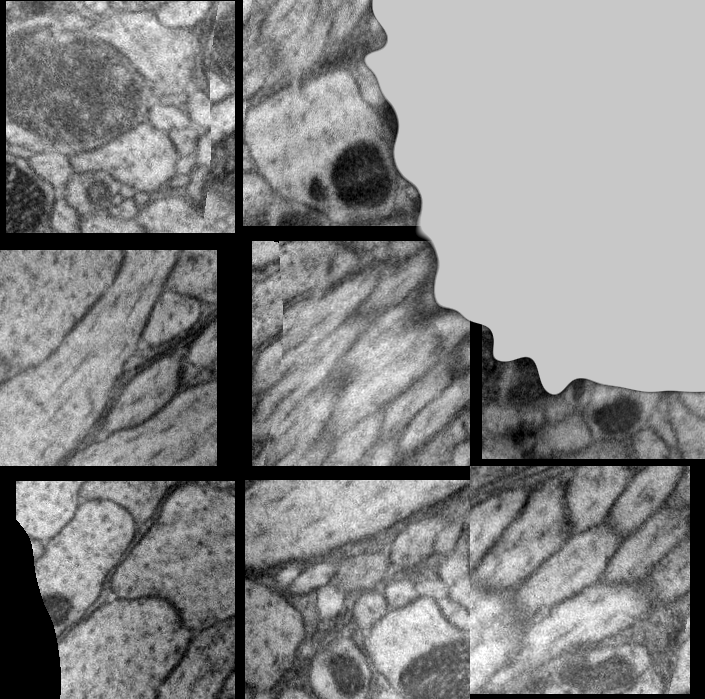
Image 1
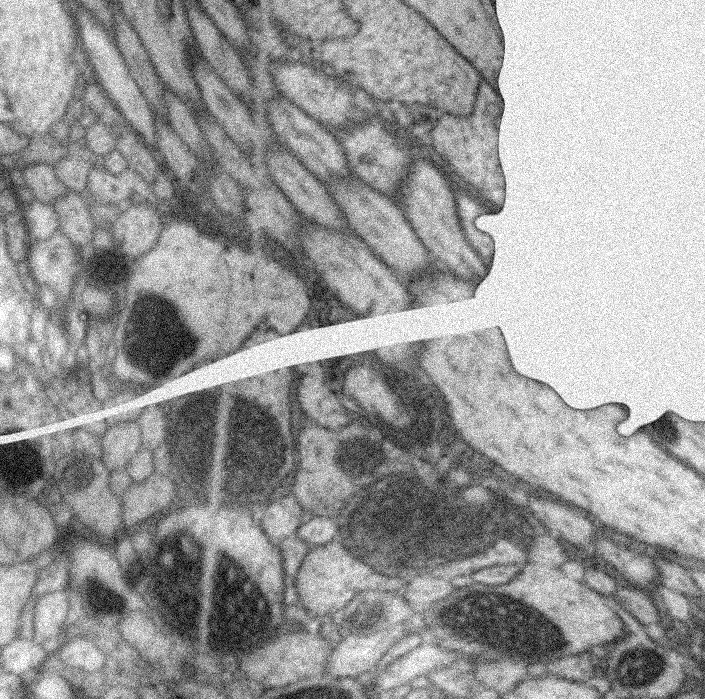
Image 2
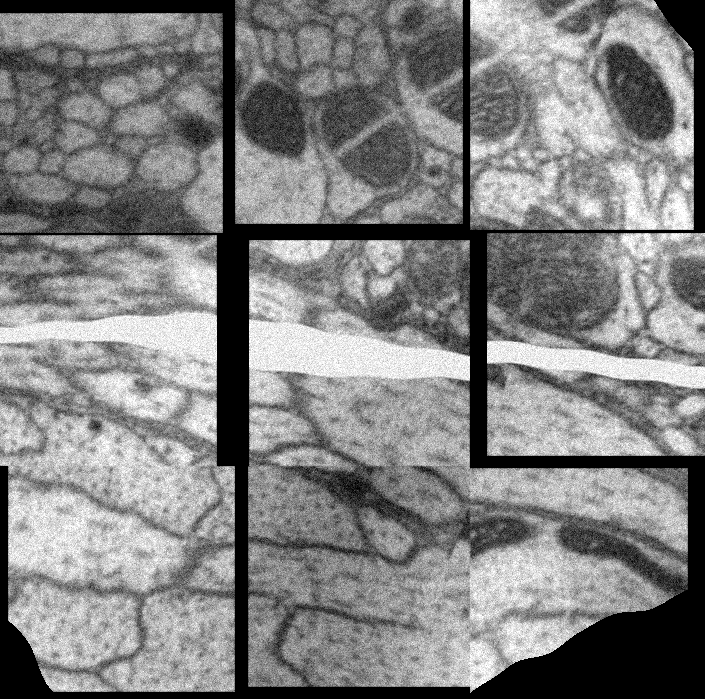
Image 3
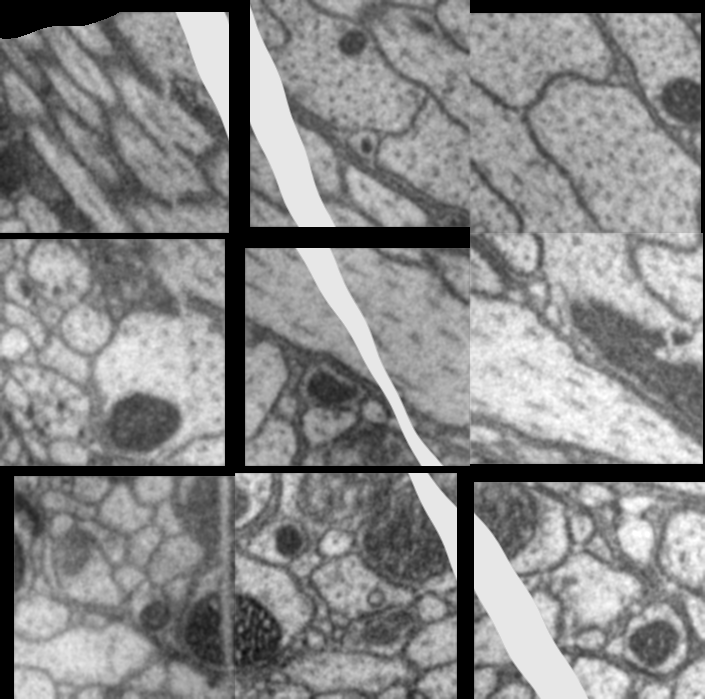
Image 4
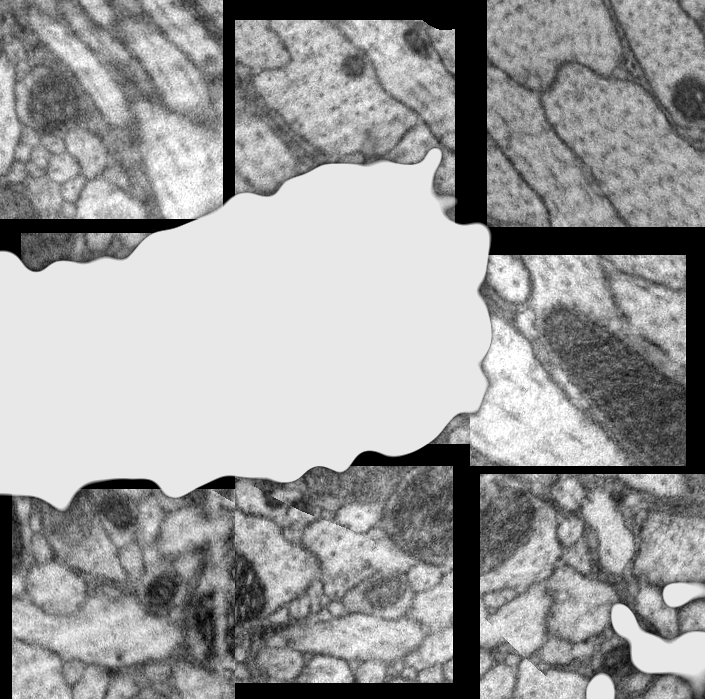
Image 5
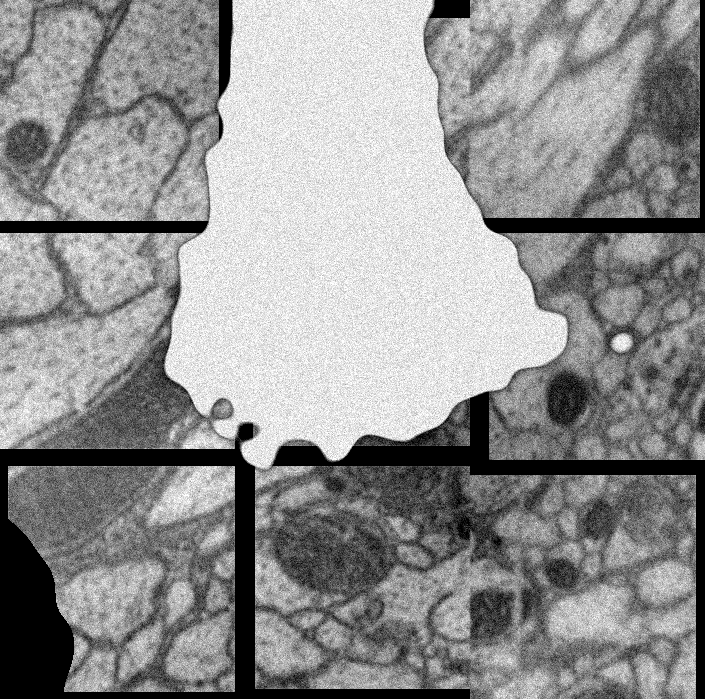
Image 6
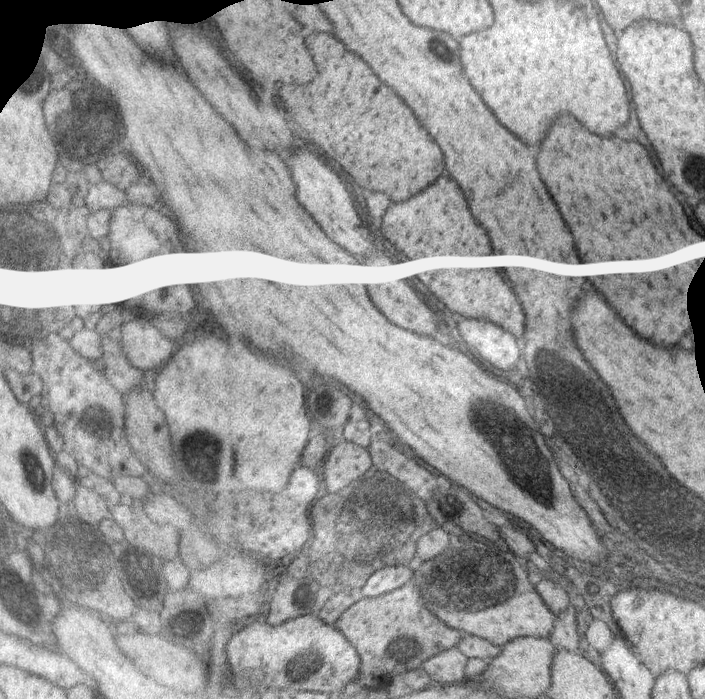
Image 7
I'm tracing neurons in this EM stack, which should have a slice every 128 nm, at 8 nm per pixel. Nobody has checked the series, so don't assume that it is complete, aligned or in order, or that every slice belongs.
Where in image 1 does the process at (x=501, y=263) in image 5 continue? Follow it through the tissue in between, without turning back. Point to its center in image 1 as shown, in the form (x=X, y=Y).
(x=170, y=316)

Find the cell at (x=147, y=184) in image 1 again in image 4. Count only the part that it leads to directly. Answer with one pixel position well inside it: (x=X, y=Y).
(x=346, y=585)

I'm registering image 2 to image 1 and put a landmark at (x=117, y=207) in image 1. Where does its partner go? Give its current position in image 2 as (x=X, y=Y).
(x=342, y=633)

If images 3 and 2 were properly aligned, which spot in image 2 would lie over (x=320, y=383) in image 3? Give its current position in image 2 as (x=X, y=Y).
(x=392, y=268)

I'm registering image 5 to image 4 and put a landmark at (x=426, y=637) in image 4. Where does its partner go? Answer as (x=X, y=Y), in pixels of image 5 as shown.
(x=415, y=604)

